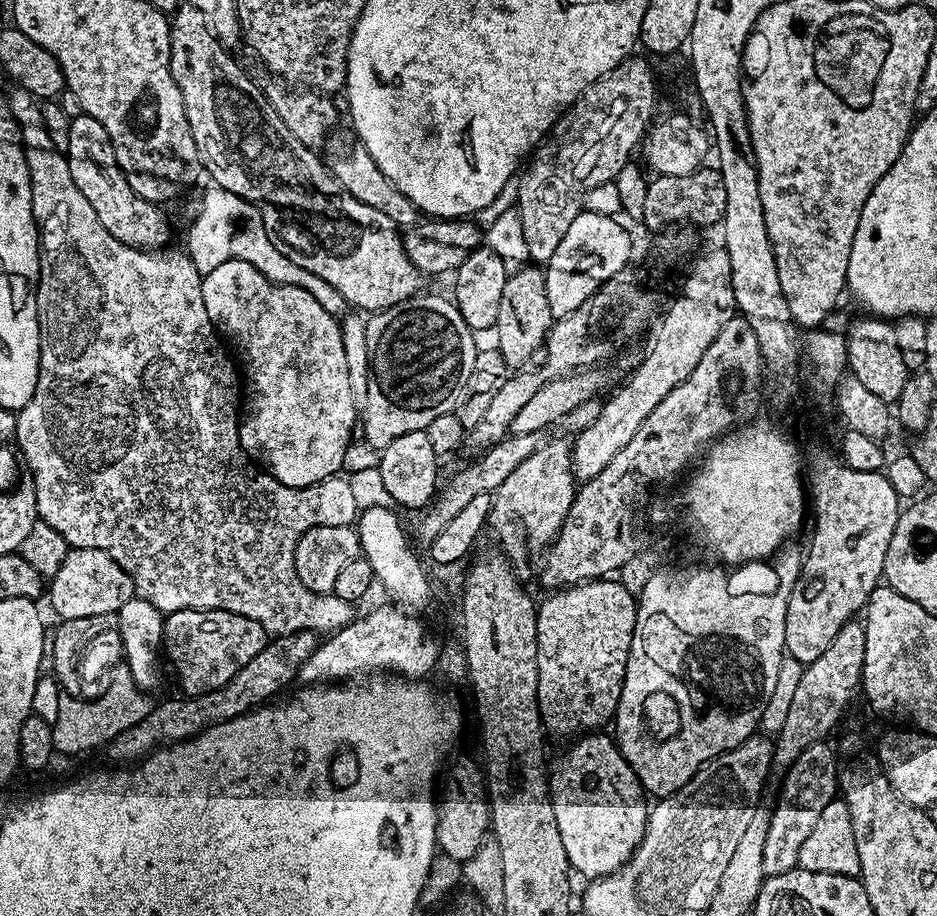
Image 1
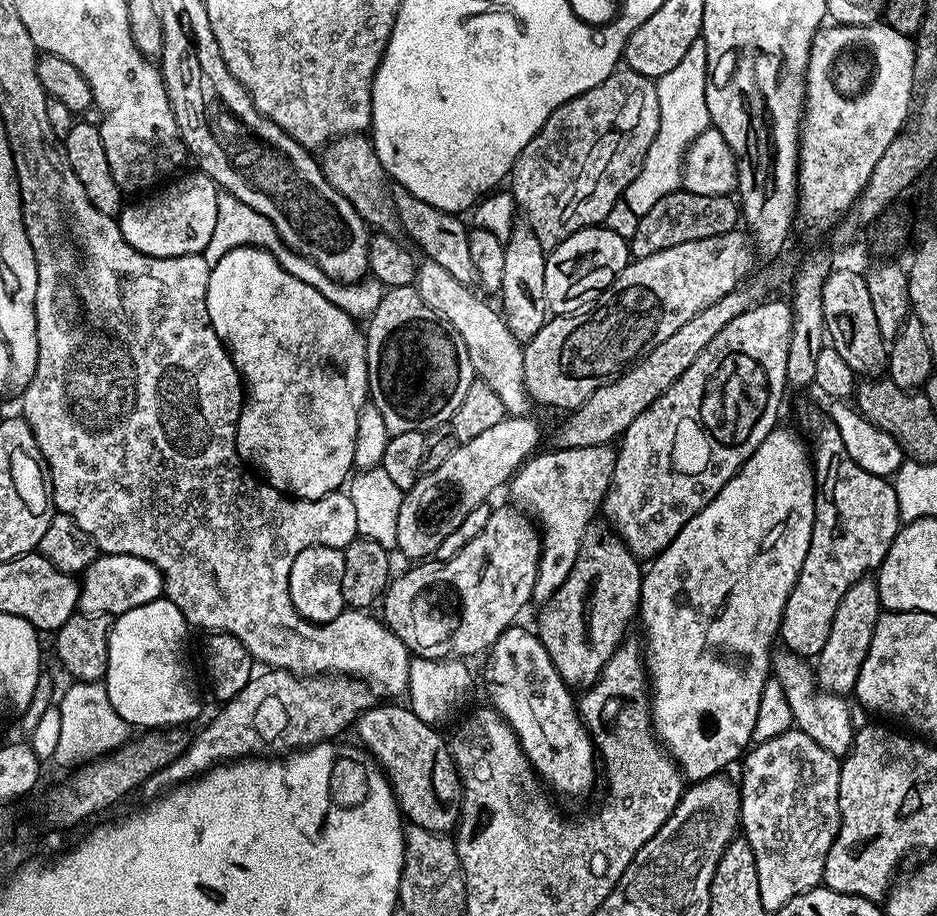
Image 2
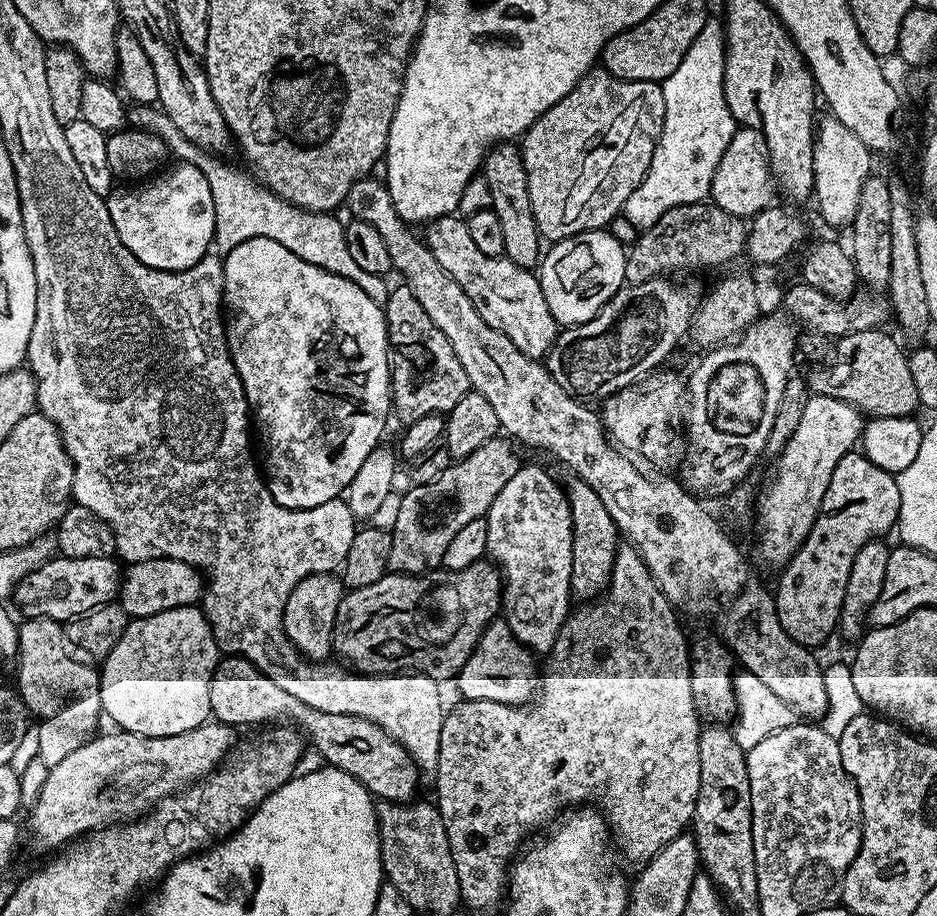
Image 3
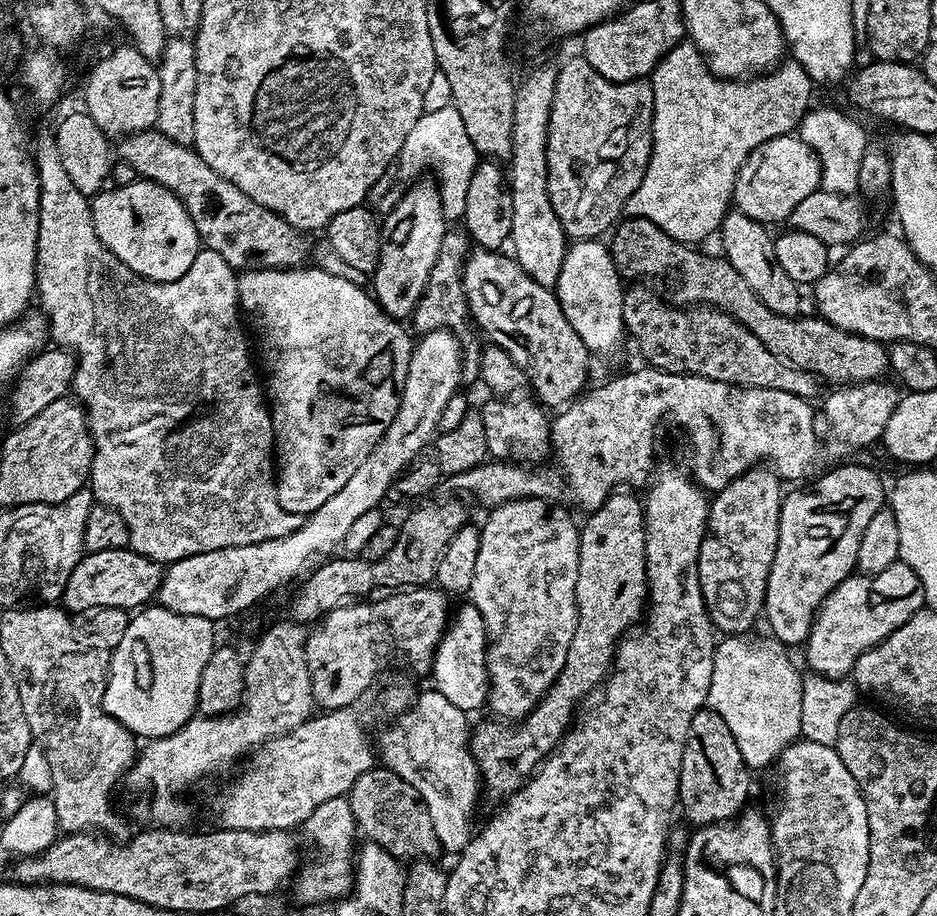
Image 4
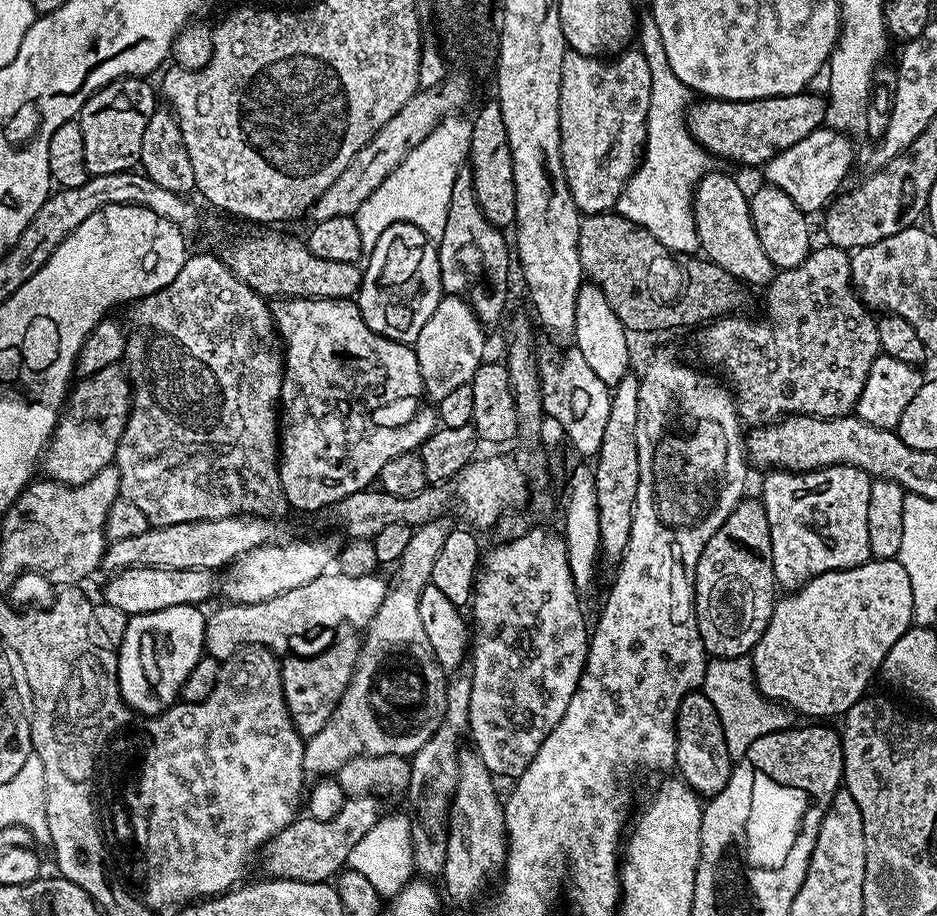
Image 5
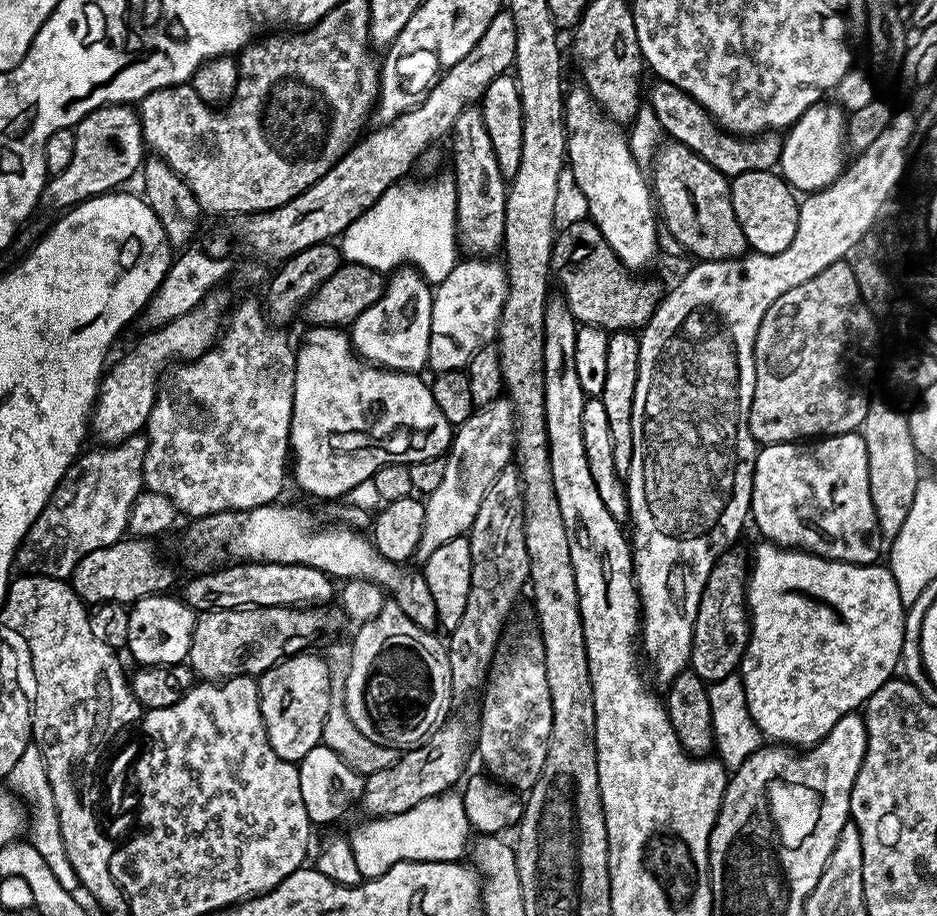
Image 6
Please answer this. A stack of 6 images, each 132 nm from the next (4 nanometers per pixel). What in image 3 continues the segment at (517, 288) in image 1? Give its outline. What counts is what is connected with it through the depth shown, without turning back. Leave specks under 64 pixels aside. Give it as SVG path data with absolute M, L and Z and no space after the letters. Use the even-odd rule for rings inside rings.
M515 143L495 145L484 158L482 175L490 186L491 210L498 214L502 226L504 255L518 266L535 269L542 259L542 237L534 222L534 206L530 206L530 186L526 186L526 166Z

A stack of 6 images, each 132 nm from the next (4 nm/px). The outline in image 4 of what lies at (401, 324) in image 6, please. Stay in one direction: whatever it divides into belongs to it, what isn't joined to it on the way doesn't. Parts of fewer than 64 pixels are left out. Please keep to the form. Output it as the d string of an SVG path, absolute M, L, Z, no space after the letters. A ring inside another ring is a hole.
M435 183L414 185L389 210L388 217L383 217L380 225L380 261L376 271L371 273L370 288L376 303L386 315L408 318L415 312L427 289L430 270L434 270L445 231L446 217L440 205L440 190Z

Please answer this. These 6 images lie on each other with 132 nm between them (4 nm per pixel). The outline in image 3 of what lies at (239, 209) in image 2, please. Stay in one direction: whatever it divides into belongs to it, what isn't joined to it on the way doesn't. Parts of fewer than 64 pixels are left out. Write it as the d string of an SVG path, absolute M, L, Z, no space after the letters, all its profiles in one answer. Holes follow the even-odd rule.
M226 164L203 165L206 182L210 182L210 198L214 198L214 218L216 229L212 235L215 255L223 258L234 246L250 238L270 238L270 242L279 242L286 246L290 254L318 266L330 274L338 274L357 284L378 305L388 303L389 281L378 274L366 274L358 262L354 262L350 250L346 250L344 234L345 221L339 220L332 212L305 212L287 204L283 198L274 195L263 183L250 180L244 173L230 168Z

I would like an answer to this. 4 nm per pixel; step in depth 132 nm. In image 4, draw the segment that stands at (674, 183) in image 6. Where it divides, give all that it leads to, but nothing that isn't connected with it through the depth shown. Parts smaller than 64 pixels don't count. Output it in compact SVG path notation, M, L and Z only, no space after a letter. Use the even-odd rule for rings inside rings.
M729 210L718 229L720 244L724 247L722 255L730 262L730 266L734 266L734 270L738 270L738 274L742 274L746 286L750 286L750 290L754 290L758 294L760 301L766 306L770 306L770 310L774 310L774 314L799 317L801 315L801 285L795 284L790 278L790 274L786 274L786 270L782 270L782 266L778 262L773 233L768 232L771 232L769 225L760 224L754 218L741 212Z

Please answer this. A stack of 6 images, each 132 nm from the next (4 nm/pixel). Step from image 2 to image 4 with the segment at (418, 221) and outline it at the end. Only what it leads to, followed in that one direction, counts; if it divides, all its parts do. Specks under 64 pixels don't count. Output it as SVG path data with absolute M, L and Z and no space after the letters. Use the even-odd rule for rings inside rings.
M473 247L462 261L464 300L471 319L476 319L477 326L493 336L498 347L519 366L525 381L536 387L535 395L543 405L552 410L567 406L585 391L589 350L562 314L555 291L534 282L515 256L504 254Z

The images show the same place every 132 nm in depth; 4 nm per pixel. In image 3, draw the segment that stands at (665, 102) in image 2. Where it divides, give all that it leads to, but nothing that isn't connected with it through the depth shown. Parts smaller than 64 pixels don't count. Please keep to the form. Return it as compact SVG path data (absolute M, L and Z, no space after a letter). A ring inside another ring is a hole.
M710 18L698 38L690 42L678 70L662 81L666 118L650 170L624 203L622 215L638 230L653 226L666 210L705 201L712 190L714 170L730 146L738 127L724 97L724 30L721 21Z

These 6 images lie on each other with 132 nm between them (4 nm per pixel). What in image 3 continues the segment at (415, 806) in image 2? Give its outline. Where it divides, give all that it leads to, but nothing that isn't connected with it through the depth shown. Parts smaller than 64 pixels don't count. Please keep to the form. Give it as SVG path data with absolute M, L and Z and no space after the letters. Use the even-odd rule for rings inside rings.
M228 654L216 665L210 682L210 706L212 716L219 723L229 726L276 724L279 720L285 720L288 726L299 726L307 743L316 747L317 754L324 759L321 761L327 767L337 768L358 778L358 782L362 782L362 786L366 786L366 790L377 801L408 802L415 797L412 795L420 784L422 773L408 757L404 747L386 734L382 726L350 714L326 714L322 710L314 710L314 706L306 706L306 702L298 702L294 694L282 690L278 682L266 678L266 674L246 658Z

